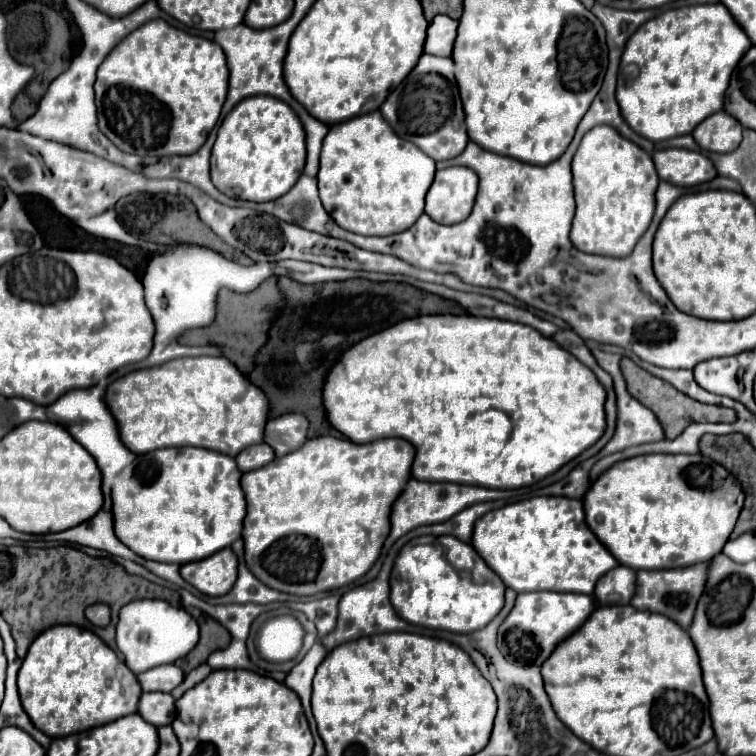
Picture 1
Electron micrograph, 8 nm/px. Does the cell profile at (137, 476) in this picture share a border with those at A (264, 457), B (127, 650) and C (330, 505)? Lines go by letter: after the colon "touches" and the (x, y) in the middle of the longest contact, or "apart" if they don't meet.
A: touches (237, 466)
B: apart
C: touches (245, 502)

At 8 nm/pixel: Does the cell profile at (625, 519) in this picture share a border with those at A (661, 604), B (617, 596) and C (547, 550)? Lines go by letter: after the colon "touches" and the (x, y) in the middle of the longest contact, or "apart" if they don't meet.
A: touches (673, 568)
B: touches (628, 566)
C: touches (597, 536)

